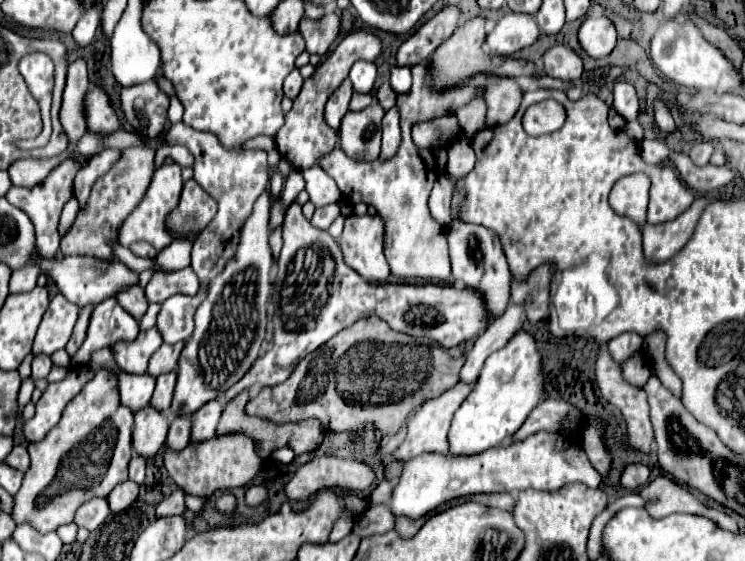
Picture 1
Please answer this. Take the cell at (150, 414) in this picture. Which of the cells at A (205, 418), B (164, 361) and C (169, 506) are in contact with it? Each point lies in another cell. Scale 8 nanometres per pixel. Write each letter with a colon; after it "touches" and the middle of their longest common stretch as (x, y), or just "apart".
A: apart
B: apart
C: apart

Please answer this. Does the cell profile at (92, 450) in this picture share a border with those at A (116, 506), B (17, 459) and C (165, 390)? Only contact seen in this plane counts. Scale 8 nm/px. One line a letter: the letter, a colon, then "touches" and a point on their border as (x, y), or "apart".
A: touches (116, 485)
B: touches (29, 459)
C: apart

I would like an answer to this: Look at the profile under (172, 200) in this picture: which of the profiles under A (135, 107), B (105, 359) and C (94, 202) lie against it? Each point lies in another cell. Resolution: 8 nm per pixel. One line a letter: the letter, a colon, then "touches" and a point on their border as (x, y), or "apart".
A: apart
B: apart
C: touches (135, 206)

